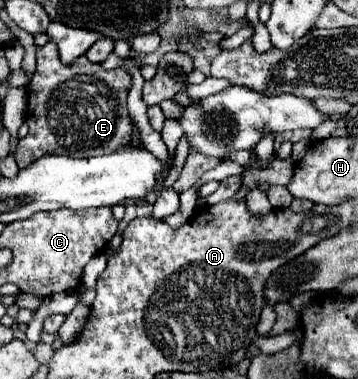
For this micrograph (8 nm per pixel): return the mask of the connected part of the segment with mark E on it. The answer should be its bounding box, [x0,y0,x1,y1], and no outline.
[16,41,132,169]

